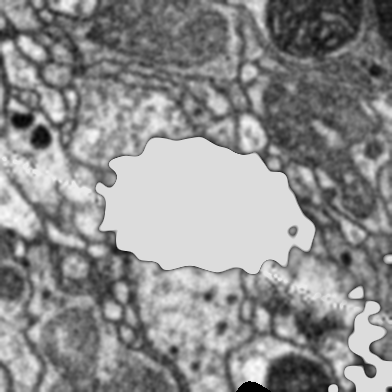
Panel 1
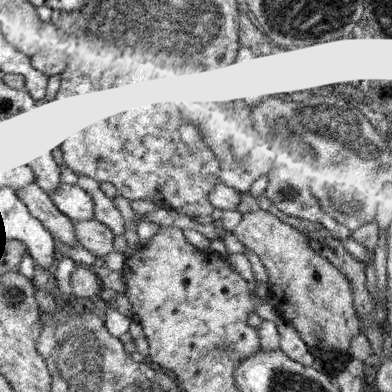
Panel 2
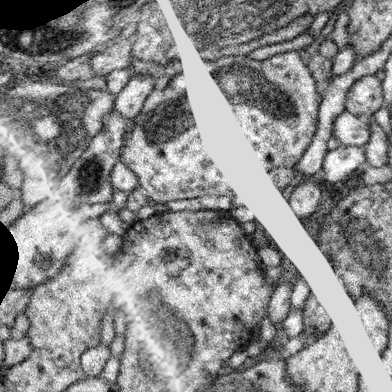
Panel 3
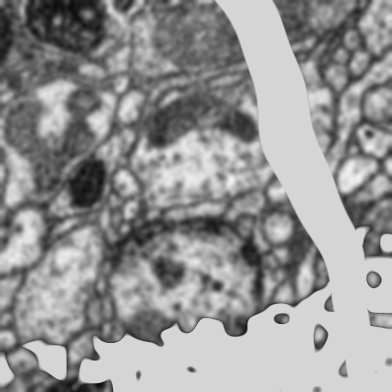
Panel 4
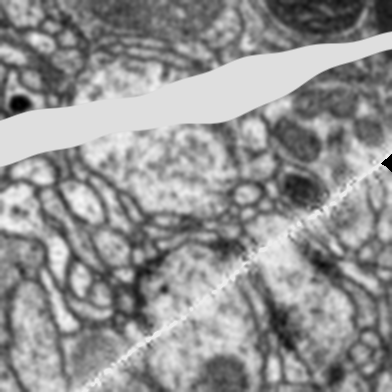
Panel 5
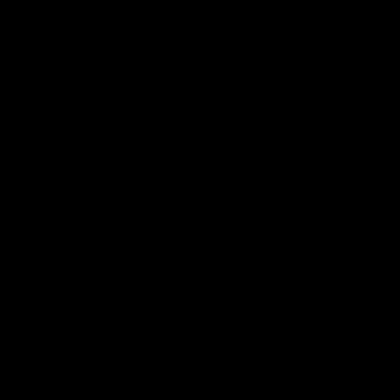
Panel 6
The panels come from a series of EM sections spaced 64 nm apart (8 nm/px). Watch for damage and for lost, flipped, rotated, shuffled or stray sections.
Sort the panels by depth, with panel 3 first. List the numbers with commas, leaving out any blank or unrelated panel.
3, 4, 5, 2, 1

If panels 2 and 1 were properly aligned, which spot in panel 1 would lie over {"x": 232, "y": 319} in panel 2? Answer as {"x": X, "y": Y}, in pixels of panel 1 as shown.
{"x": 228, "y": 310}

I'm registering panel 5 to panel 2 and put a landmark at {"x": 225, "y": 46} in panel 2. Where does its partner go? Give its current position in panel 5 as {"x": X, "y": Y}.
{"x": 224, "y": 26}

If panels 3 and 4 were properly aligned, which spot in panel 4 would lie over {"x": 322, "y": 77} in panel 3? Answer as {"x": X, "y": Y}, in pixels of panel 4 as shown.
{"x": 334, "y": 87}

